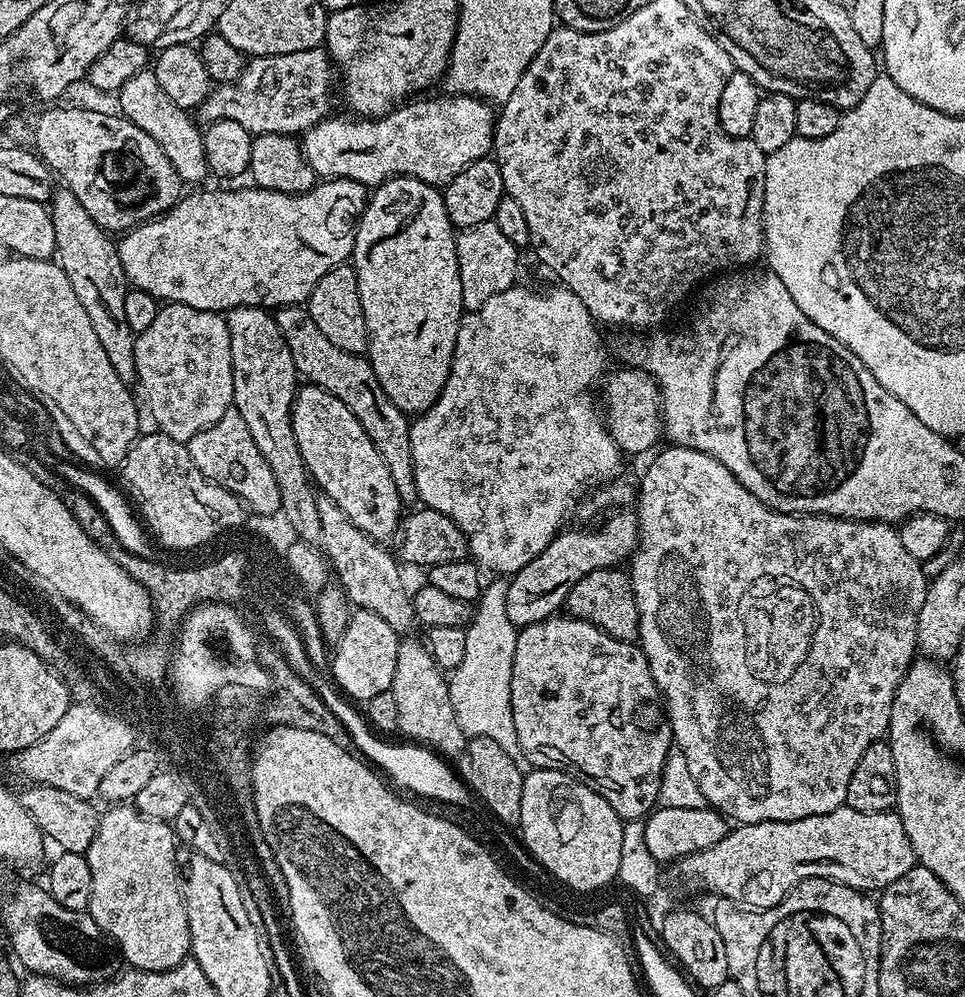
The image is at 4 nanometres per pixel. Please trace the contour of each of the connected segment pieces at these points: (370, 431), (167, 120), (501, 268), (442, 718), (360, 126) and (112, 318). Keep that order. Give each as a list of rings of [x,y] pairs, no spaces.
[[[307,307],[277,308],[274,315],[282,330],[282,338],[286,338],[286,346],[290,346],[297,373],[307,383],[334,394],[334,398],[341,400],[350,410],[350,414],[354,414],[354,418],[362,422],[362,430],[366,430],[370,442],[378,446],[382,462],[386,462],[390,478],[394,478],[401,505],[415,505],[418,497],[414,482],[414,453],[410,451],[412,425],[406,413],[398,410],[398,406],[394,406],[394,402],[386,398],[386,390],[382,390],[382,382],[378,382],[378,374],[374,374],[367,355],[338,350],[338,346],[334,346],[334,342],[327,340],[326,334],[318,330],[318,325],[314,318],[310,318]]]
[[[145,70],[134,74],[127,80],[118,93],[120,99],[119,111],[134,126],[146,130],[158,146],[162,146],[162,154],[170,158],[170,166],[178,170],[181,181],[196,184],[199,180],[209,179],[208,163],[206,162],[206,152],[204,150],[204,138],[201,129],[196,129],[197,121],[191,120],[189,109],[179,108],[174,102],[170,102],[170,94],[158,86],[158,78],[155,71]]]
[[[491,219],[473,228],[463,229],[456,238],[456,253],[458,274],[462,278],[462,302],[467,311],[478,310],[490,302],[494,294],[502,294],[502,290],[517,283],[516,271],[520,268],[521,253]]]
[[[412,638],[401,639],[398,646],[398,662],[394,662],[396,673],[390,689],[394,694],[394,702],[398,706],[398,722],[396,726],[399,735],[404,735],[404,738],[415,742],[417,745],[424,745],[425,748],[432,749],[441,757],[463,757],[468,746],[469,737],[465,736],[462,726],[454,714],[454,706],[450,702],[450,690],[448,689],[448,680],[445,673],[437,668],[434,658],[428,653],[427,643],[423,639],[408,639]]]
[[[443,95],[437,100],[413,99],[393,108],[385,116],[375,118],[325,118],[303,133],[304,156],[320,178],[353,180],[365,186],[375,186],[383,184],[391,176],[409,176],[427,184],[448,184],[455,176],[462,174],[466,166],[485,159],[493,151],[497,113],[489,101],[478,96]]]
[[[60,186],[53,191],[50,211],[54,222],[55,259],[66,278],[70,278],[70,286],[74,286],[78,302],[82,302],[82,307],[90,317],[90,326],[94,326],[94,334],[98,342],[102,342],[106,358],[110,358],[110,366],[114,366],[118,378],[122,378],[124,384],[135,385],[134,346],[137,333],[132,332],[124,321],[126,294],[130,285],[122,266],[117,241],[100,228],[98,222],[90,218],[90,214],[86,214],[86,206],[74,198],[69,188]]]

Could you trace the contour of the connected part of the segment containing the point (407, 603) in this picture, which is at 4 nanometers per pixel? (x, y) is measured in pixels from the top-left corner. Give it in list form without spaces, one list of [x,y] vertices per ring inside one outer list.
[[[317,495],[318,518],[320,519],[320,539],[323,553],[330,563],[331,569],[340,575],[339,585],[343,588],[345,596],[357,609],[365,608],[378,618],[386,618],[386,623],[398,634],[408,634],[412,624],[417,623],[412,605],[410,588],[404,585],[404,576],[400,573],[401,565],[397,557],[387,552],[381,541],[370,538],[328,496]]]

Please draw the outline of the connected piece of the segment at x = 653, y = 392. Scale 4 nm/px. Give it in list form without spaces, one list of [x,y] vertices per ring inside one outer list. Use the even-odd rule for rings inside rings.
[[[624,366],[621,369],[621,372],[614,373],[612,377],[609,375],[602,384],[602,389],[604,388],[602,412],[606,417],[608,432],[621,453],[648,451],[651,453],[657,447],[655,444],[662,440],[660,390],[656,386],[656,381],[647,372],[631,366]]]

